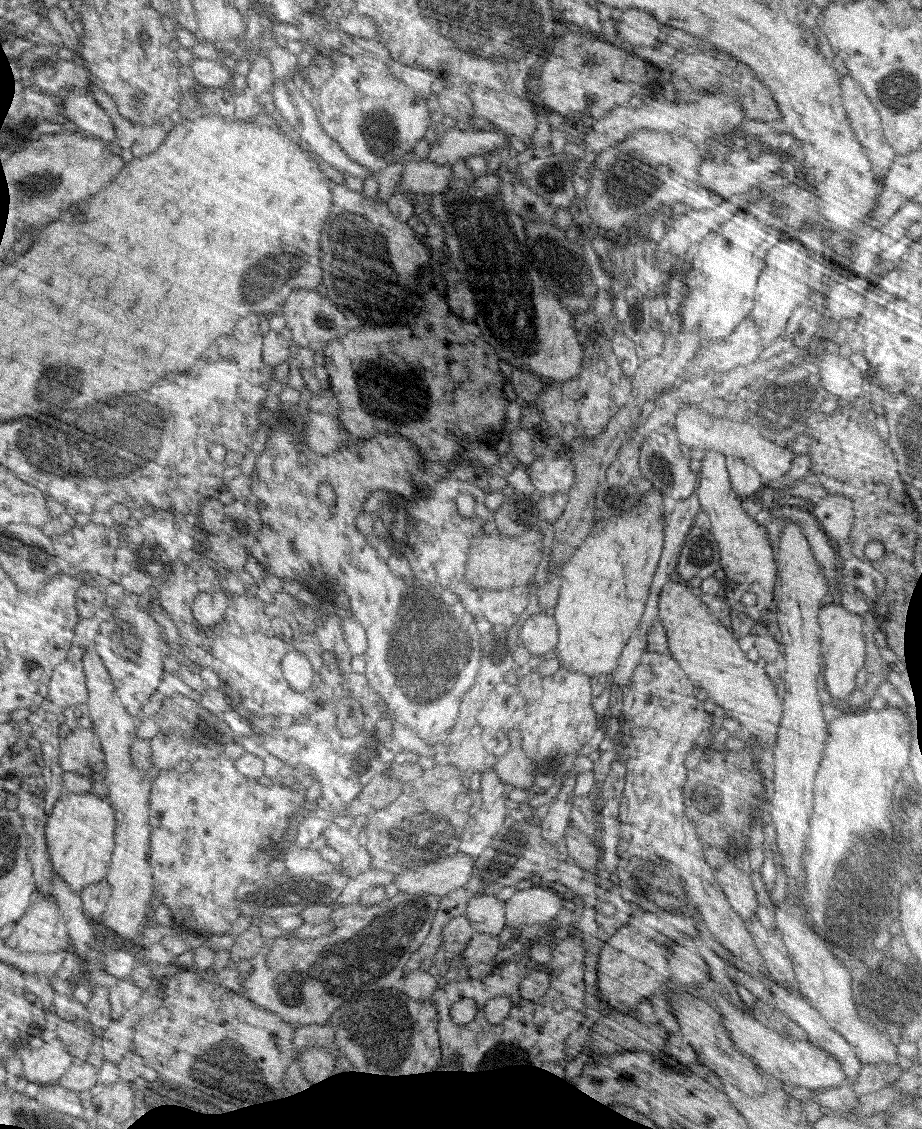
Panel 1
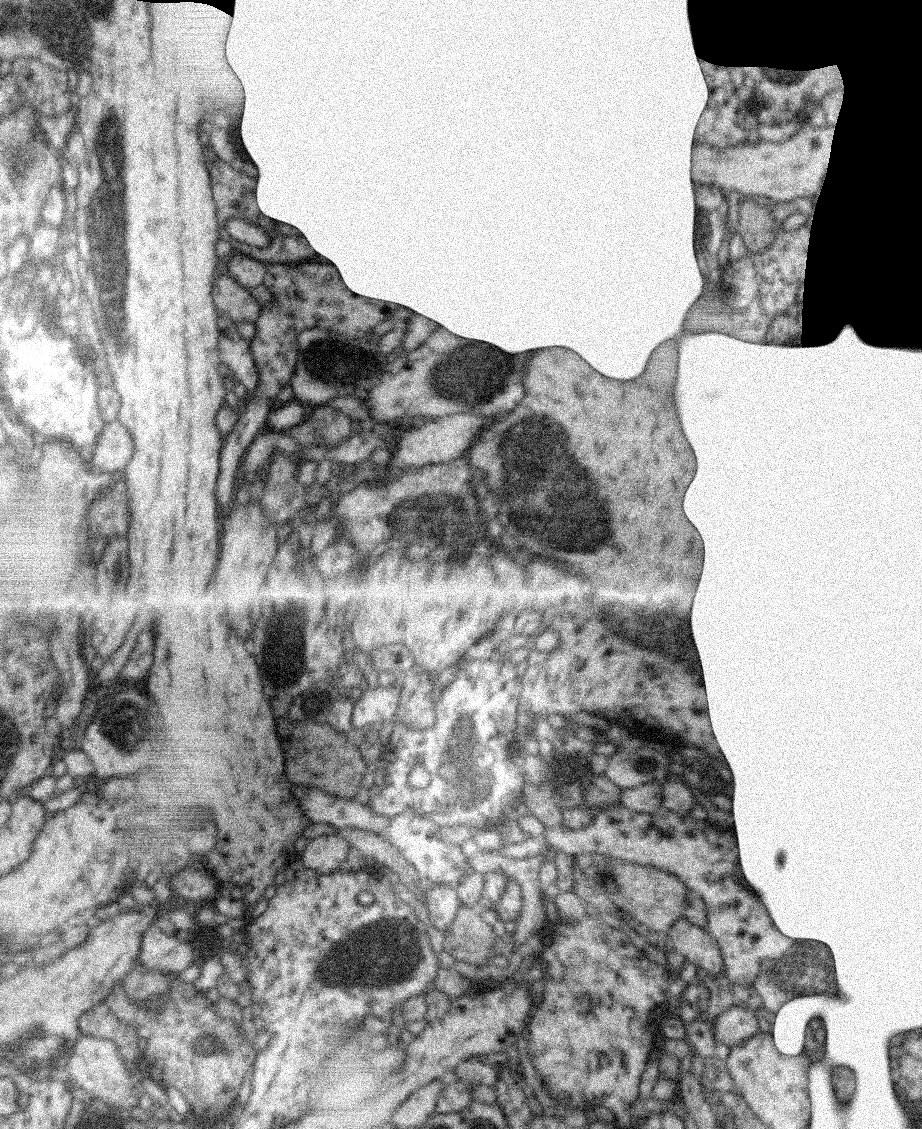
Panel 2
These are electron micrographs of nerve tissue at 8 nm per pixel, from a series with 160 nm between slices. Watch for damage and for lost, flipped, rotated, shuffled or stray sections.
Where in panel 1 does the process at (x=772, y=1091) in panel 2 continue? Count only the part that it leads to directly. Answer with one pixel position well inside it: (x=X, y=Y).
(x=79, y=831)

